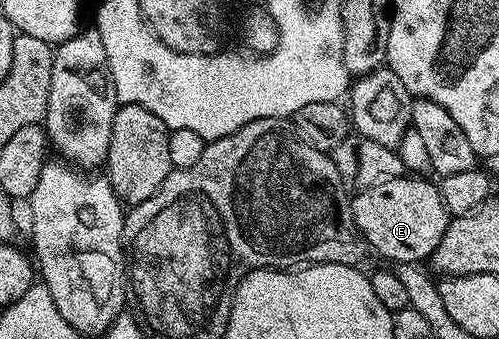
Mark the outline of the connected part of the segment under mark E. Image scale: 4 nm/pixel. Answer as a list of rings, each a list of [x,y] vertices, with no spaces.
[[[404,176],[385,180],[354,195],[351,211],[357,228],[368,247],[388,258],[388,263],[422,263],[430,259],[431,253],[441,244],[441,236],[445,236],[452,215],[447,213],[438,185],[427,181],[431,180],[423,176]]]

